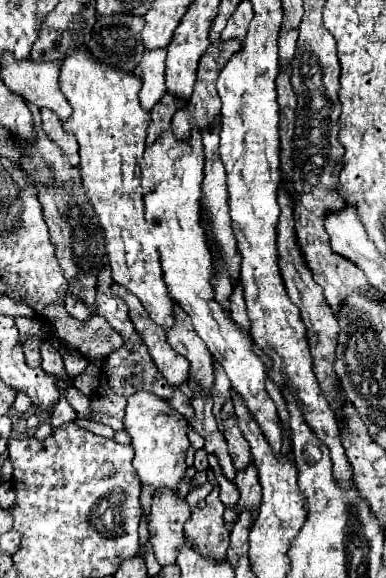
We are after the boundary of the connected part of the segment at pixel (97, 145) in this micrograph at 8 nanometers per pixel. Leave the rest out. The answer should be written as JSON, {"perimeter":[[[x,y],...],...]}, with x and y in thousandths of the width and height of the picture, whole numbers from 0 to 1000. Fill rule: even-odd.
{"perimeter":[[[202,80],[155,114],[155,152],[192,194],[166,211],[166,225],[192,232],[207,249],[207,298],[223,336],[259,377],[290,484],[332,498],[415,564],[446,564],[446,519],[420,484],[415,443],[378,394],[363,322],[363,280],[378,256],[378,221],[389,194],[363,183],[358,159],[368,138],[347,125],[244,104],[228,83]]]}

